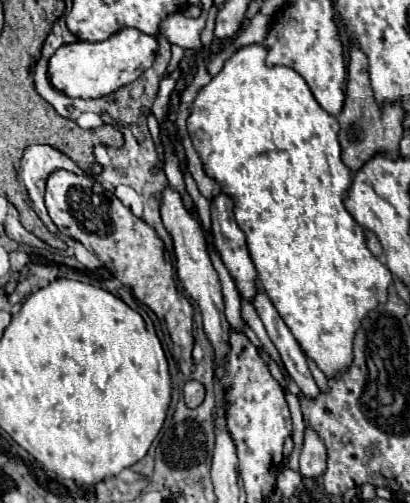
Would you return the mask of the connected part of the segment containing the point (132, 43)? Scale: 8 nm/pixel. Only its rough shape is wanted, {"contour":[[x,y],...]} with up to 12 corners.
{"contour":[[136,28],[74,42],[48,62],[50,84],[100,98],[148,70],[158,42]]}

